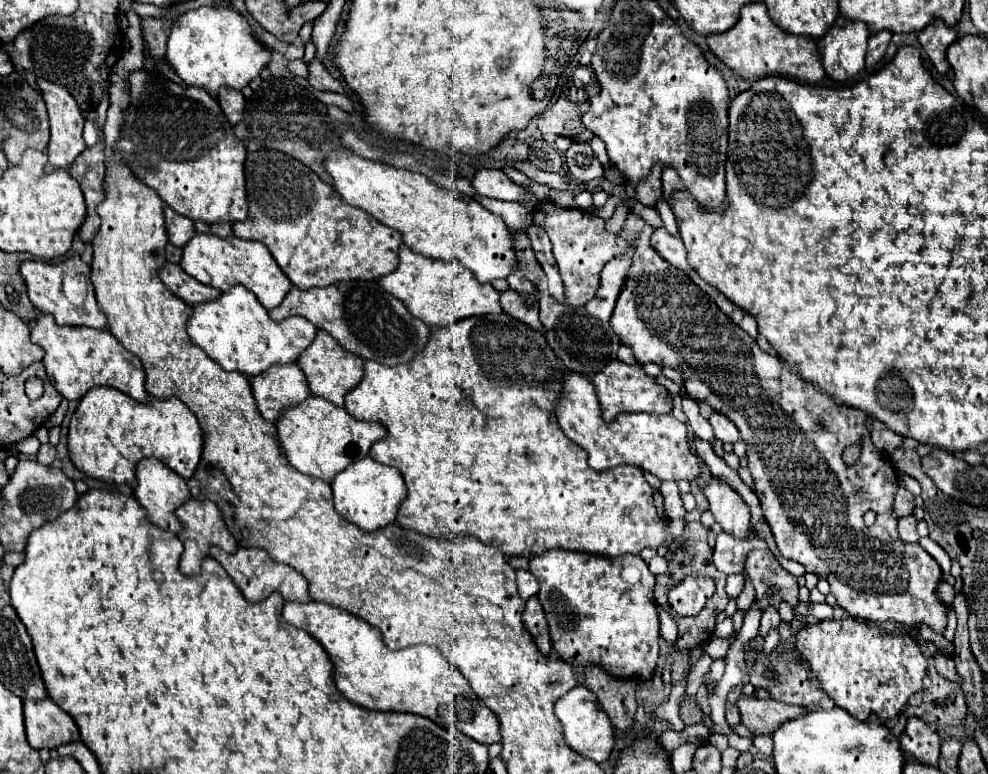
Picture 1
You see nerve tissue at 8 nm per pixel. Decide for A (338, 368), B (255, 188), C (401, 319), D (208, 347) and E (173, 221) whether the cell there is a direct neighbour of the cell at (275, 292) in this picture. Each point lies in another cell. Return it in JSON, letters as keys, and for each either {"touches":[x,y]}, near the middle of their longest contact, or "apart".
{"A":"apart","B":{"touches":[269,252]},"C":{"touches":[282,300]},"D":{"touches":[251,292]},"E":{"touches":[189,239]}}

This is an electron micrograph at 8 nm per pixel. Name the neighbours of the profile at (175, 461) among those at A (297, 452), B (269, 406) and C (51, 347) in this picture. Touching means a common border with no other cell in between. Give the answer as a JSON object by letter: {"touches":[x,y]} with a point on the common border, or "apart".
{"A":"apart","B":"apart","C":{"touches":[117,390]}}

